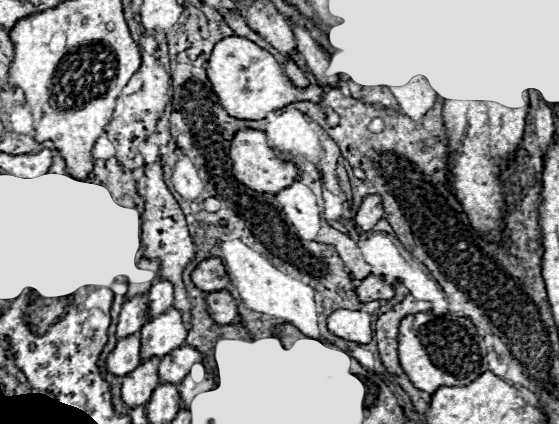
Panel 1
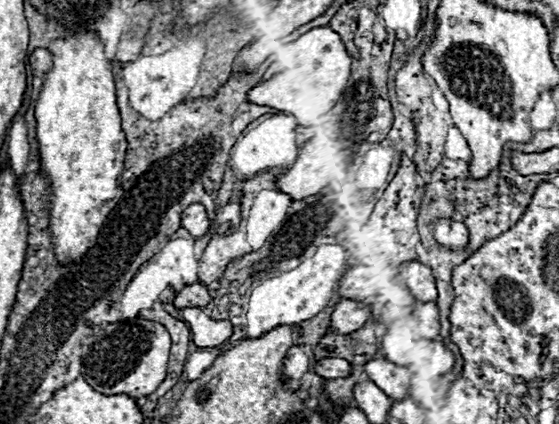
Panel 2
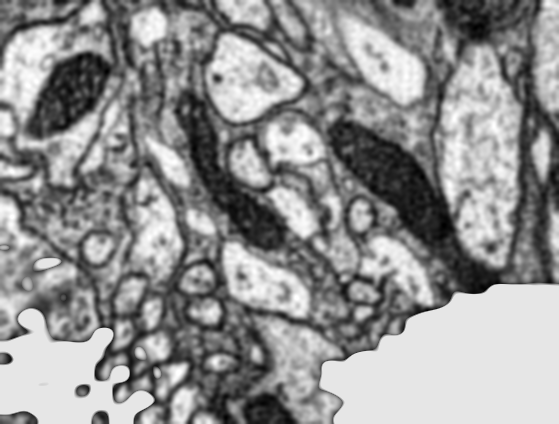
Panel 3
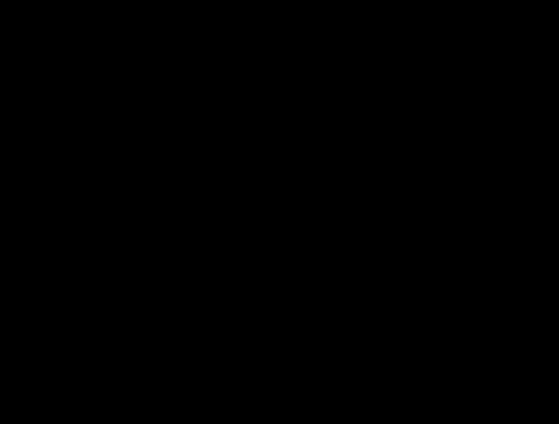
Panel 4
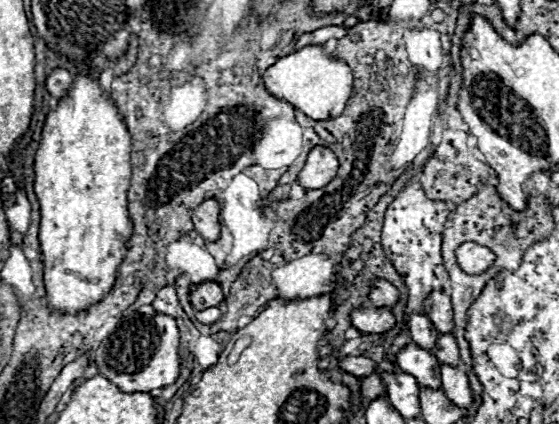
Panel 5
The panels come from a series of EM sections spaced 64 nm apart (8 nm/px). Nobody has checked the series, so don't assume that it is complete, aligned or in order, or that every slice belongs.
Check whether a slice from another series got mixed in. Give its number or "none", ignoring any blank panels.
none

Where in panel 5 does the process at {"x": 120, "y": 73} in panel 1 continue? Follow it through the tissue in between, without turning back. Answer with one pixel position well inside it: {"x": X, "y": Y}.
{"x": 516, "y": 98}

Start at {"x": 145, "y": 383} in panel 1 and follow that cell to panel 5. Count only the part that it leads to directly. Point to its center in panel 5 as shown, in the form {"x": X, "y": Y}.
{"x": 437, "y": 411}

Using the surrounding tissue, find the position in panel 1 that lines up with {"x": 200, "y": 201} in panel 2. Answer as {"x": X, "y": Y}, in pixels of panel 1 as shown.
{"x": 361, "y": 194}

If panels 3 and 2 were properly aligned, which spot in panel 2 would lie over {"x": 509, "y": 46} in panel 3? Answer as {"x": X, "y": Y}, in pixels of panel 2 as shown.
{"x": 52, "y": 53}

